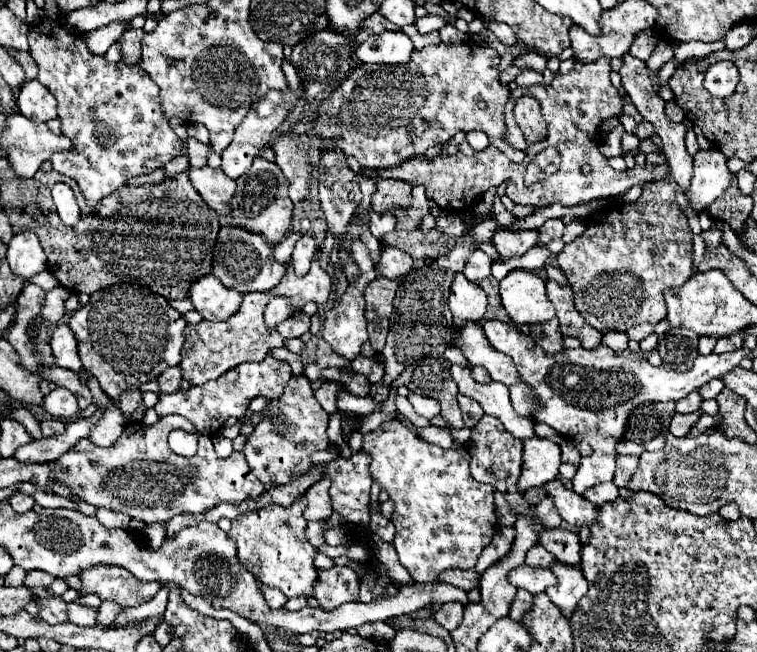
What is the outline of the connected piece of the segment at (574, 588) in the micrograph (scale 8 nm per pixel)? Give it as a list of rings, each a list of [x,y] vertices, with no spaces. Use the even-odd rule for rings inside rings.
[[[553,561],[551,571],[559,579],[559,583],[547,589],[547,595],[555,605],[563,609],[565,617],[571,617],[579,599],[587,593],[587,579],[583,577],[579,565],[565,565],[561,561]]]

